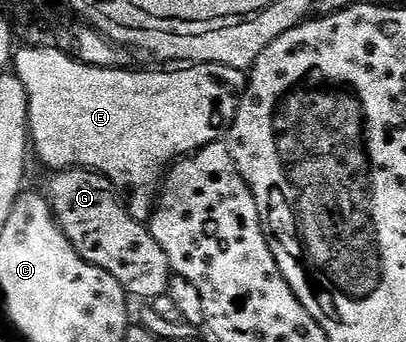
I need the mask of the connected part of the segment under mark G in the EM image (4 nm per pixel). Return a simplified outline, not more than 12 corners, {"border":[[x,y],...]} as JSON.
{"border":[[60,170],[63,235],[132,299],[164,297],[161,244],[104,174]]}

